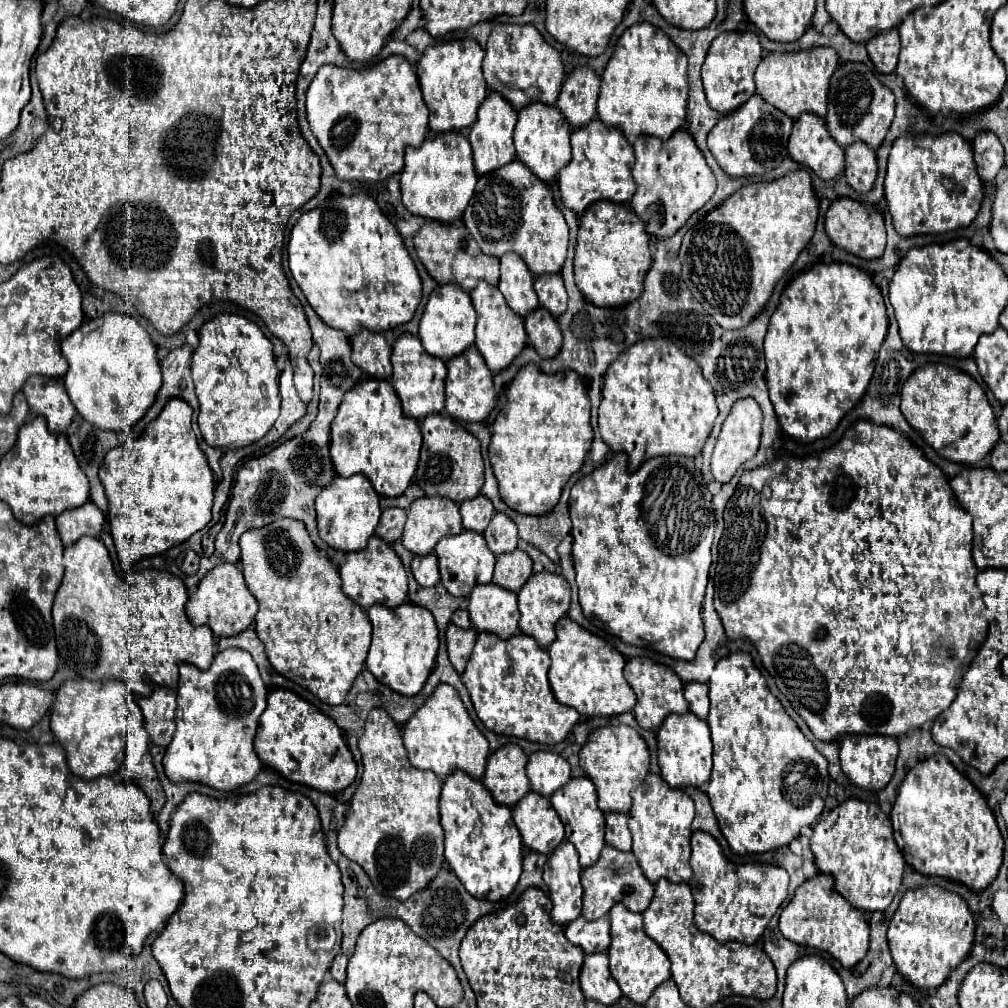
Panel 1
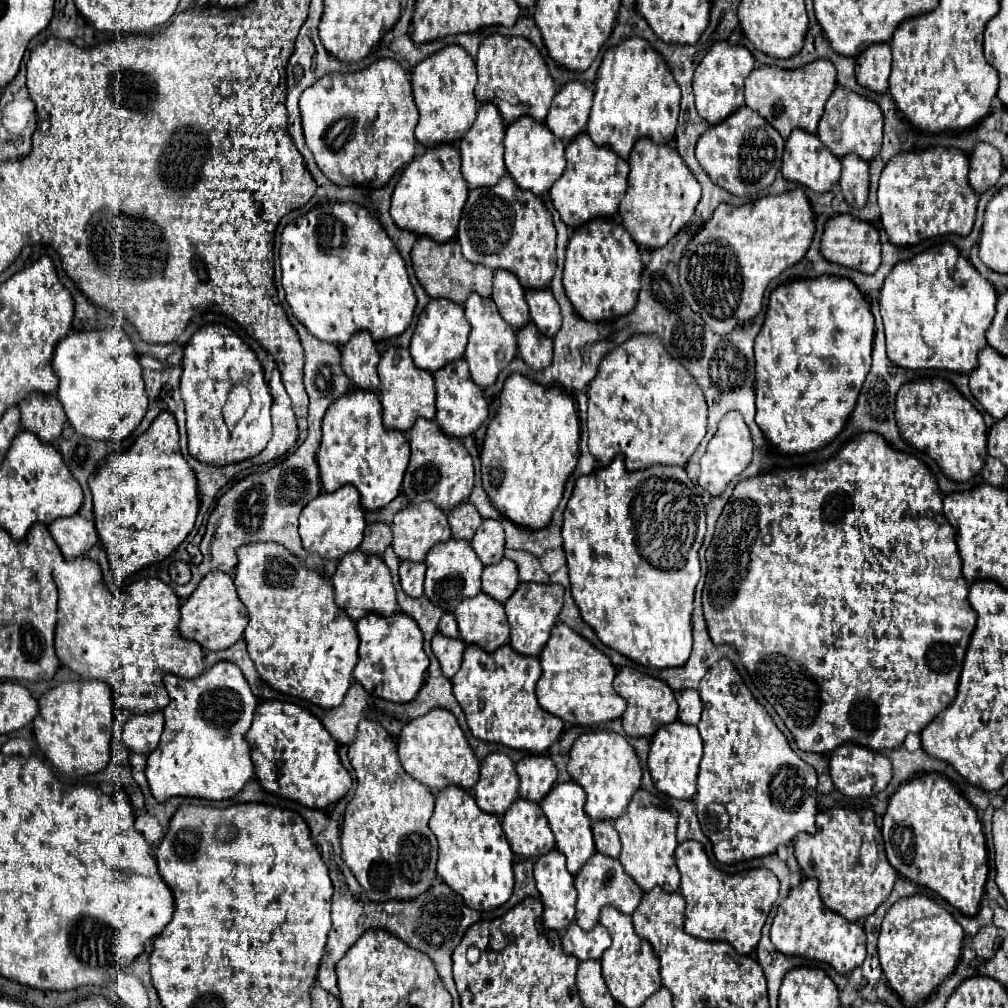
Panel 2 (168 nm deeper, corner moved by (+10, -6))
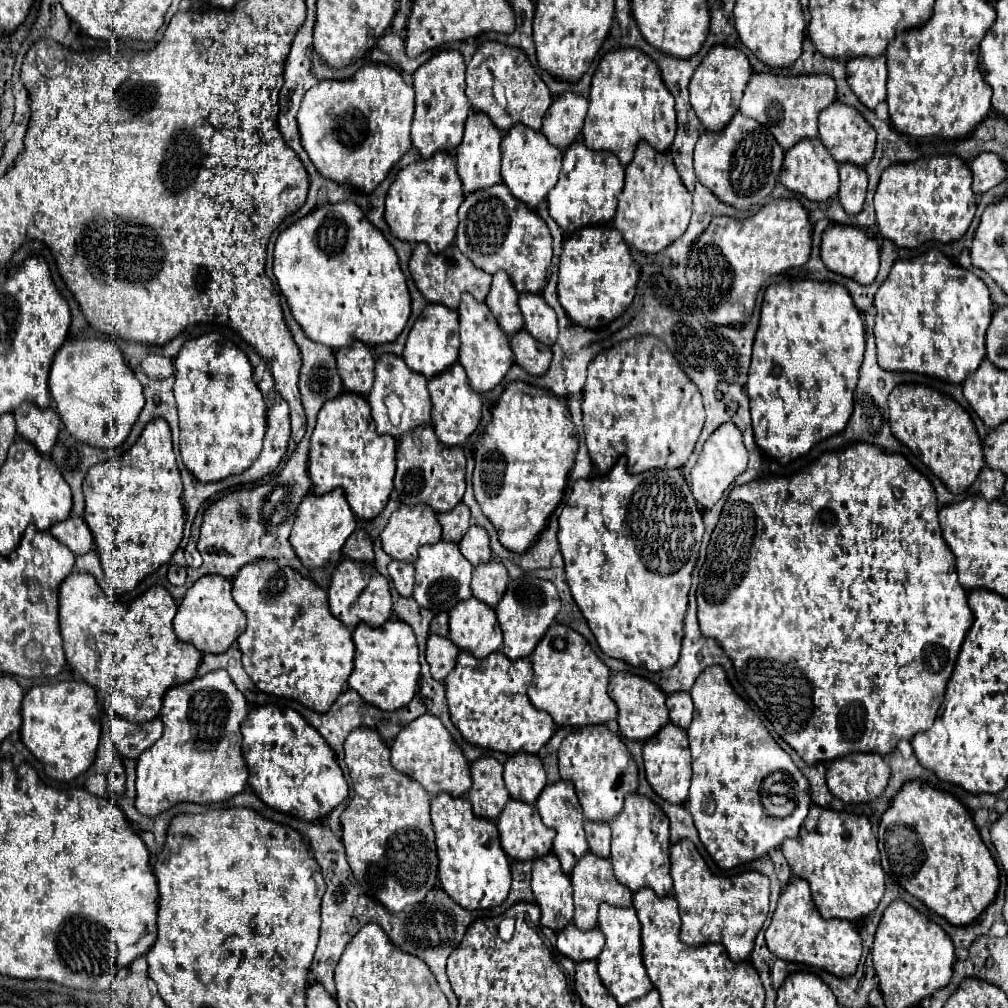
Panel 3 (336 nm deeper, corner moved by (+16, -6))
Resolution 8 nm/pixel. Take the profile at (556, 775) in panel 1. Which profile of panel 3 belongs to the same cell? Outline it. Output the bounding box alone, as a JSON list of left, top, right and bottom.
[504,752,546,804]

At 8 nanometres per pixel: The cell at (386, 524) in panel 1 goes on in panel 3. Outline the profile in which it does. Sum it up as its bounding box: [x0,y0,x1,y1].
[342,530,374,562]

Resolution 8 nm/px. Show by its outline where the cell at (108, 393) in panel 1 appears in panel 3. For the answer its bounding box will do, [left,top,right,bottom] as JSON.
[48,340,144,448]

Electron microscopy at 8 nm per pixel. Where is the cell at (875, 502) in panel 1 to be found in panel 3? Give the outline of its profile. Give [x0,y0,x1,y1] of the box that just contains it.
[696,444,972,764]

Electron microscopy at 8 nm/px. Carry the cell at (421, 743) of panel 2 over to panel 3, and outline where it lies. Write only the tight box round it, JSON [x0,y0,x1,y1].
[390,716,472,798]

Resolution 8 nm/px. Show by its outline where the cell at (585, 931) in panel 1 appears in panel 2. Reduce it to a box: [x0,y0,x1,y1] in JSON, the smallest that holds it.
[562,922,610,962]

